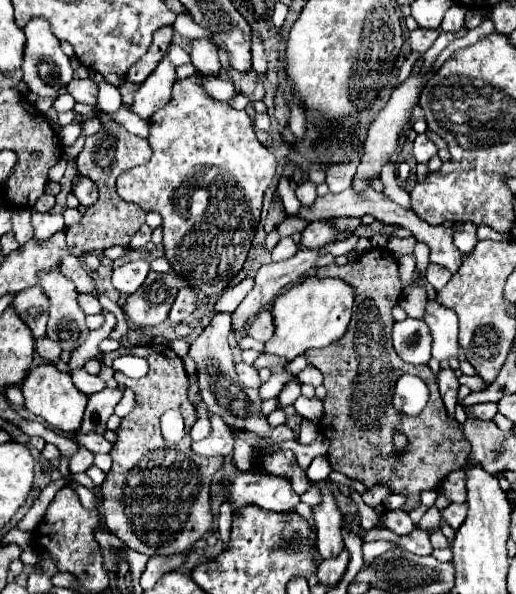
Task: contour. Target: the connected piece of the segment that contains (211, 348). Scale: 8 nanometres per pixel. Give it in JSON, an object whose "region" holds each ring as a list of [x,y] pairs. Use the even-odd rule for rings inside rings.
{"region":[[[217,312],[213,316],[211,324],[207,328],[203,328],[203,332],[189,346],[189,358],[195,362],[197,380],[199,380],[205,404],[209,406],[209,410],[213,414],[221,416],[225,420],[225,424],[231,426],[231,428],[253,430],[255,434],[265,436],[265,438],[275,440],[275,442],[293,440],[291,428],[287,428],[287,426],[275,426],[275,428],[271,428],[267,424],[265,416],[261,416],[261,412],[259,412],[261,410],[259,392],[243,388],[241,382],[237,382],[233,354],[231,354],[231,348],[229,348],[229,342],[227,342],[229,332],[231,332],[231,314],[229,312]]]}

